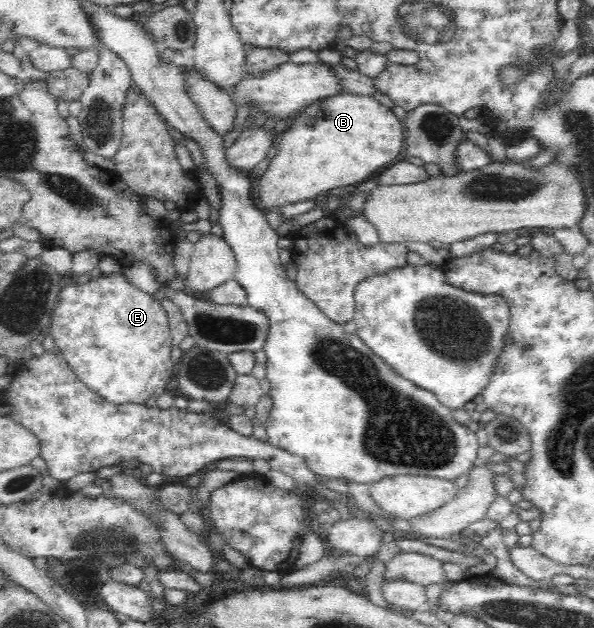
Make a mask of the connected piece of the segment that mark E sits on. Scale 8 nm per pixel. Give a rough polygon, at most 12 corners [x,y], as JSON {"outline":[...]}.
{"outline":[[120,274],[59,290],[49,327],[108,403],[168,392],[167,311]]}

